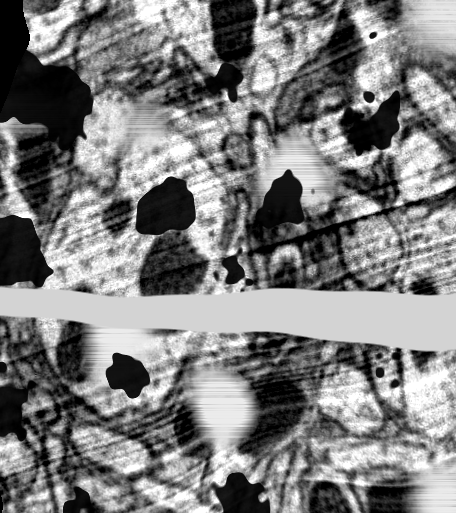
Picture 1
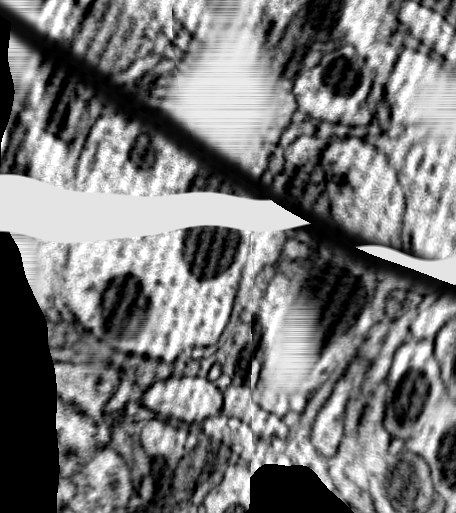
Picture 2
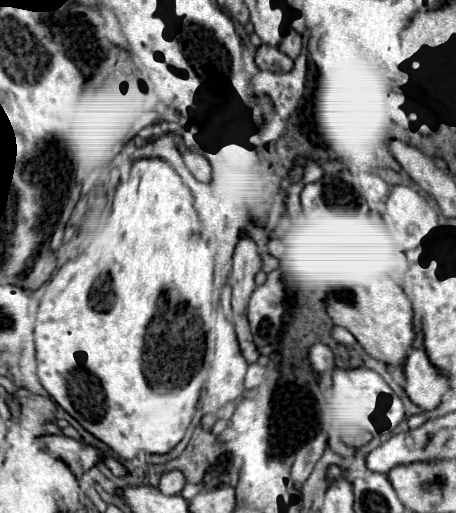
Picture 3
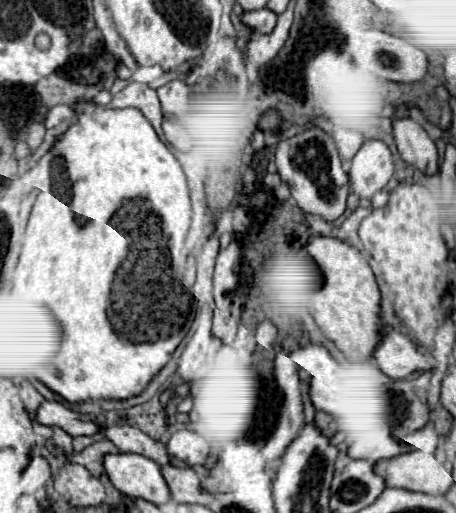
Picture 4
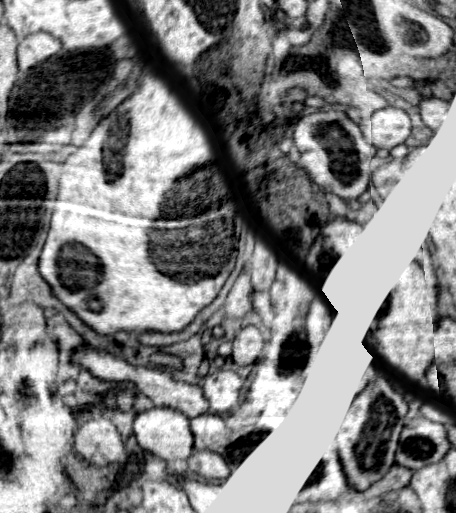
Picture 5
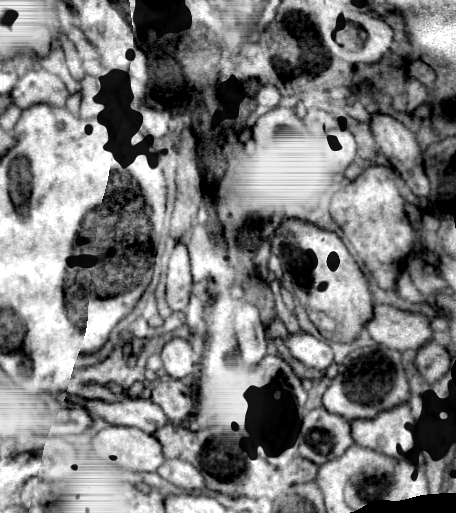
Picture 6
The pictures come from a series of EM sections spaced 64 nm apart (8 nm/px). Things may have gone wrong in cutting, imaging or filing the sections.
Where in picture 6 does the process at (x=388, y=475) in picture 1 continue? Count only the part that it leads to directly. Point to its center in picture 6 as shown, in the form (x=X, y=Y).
(x=394, y=433)

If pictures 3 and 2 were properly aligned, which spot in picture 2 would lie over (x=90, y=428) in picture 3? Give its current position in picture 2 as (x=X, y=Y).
(x=122, y=340)

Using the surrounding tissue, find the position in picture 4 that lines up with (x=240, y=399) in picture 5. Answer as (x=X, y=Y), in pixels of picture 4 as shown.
(x=214, y=457)

